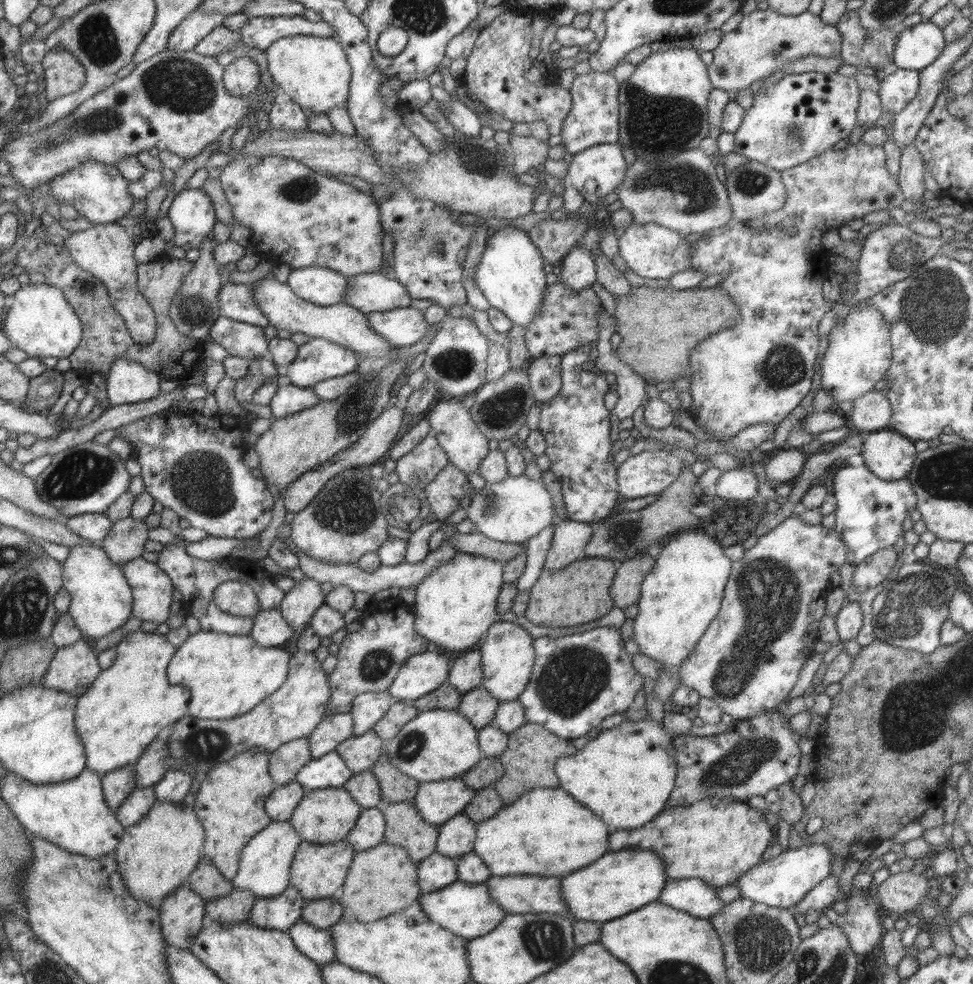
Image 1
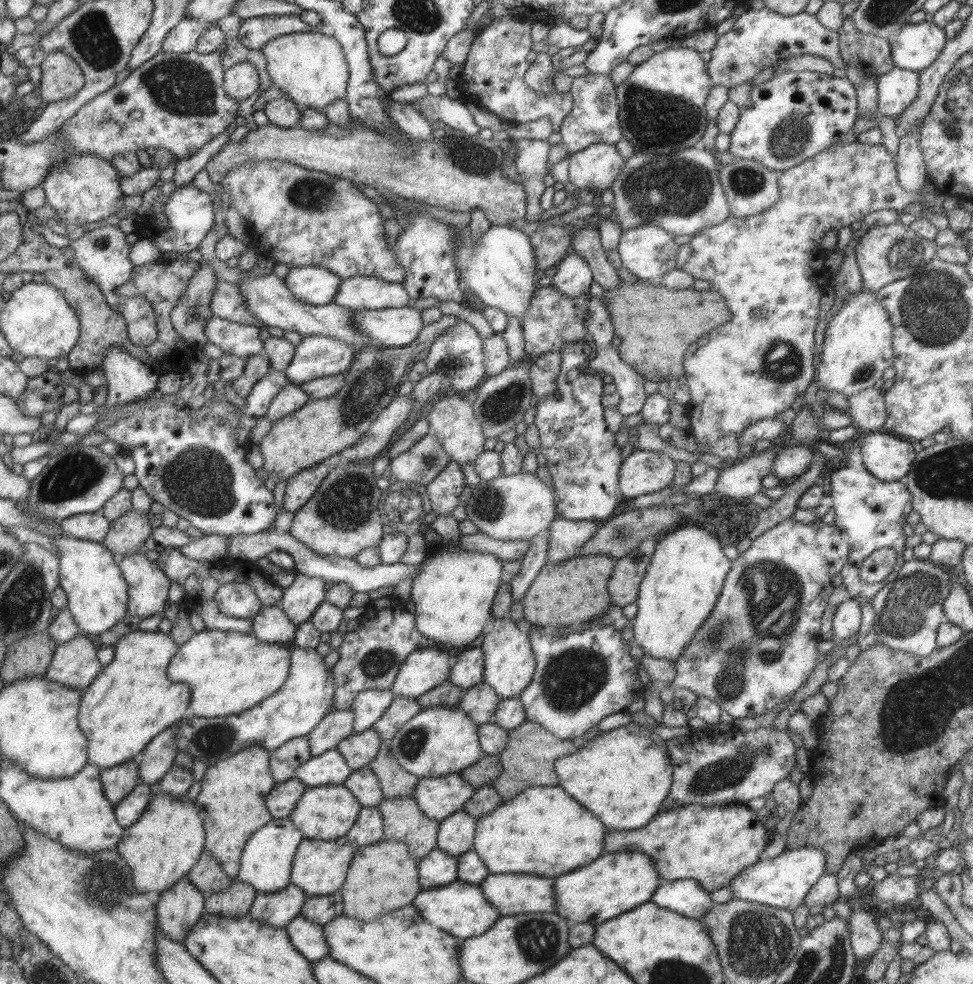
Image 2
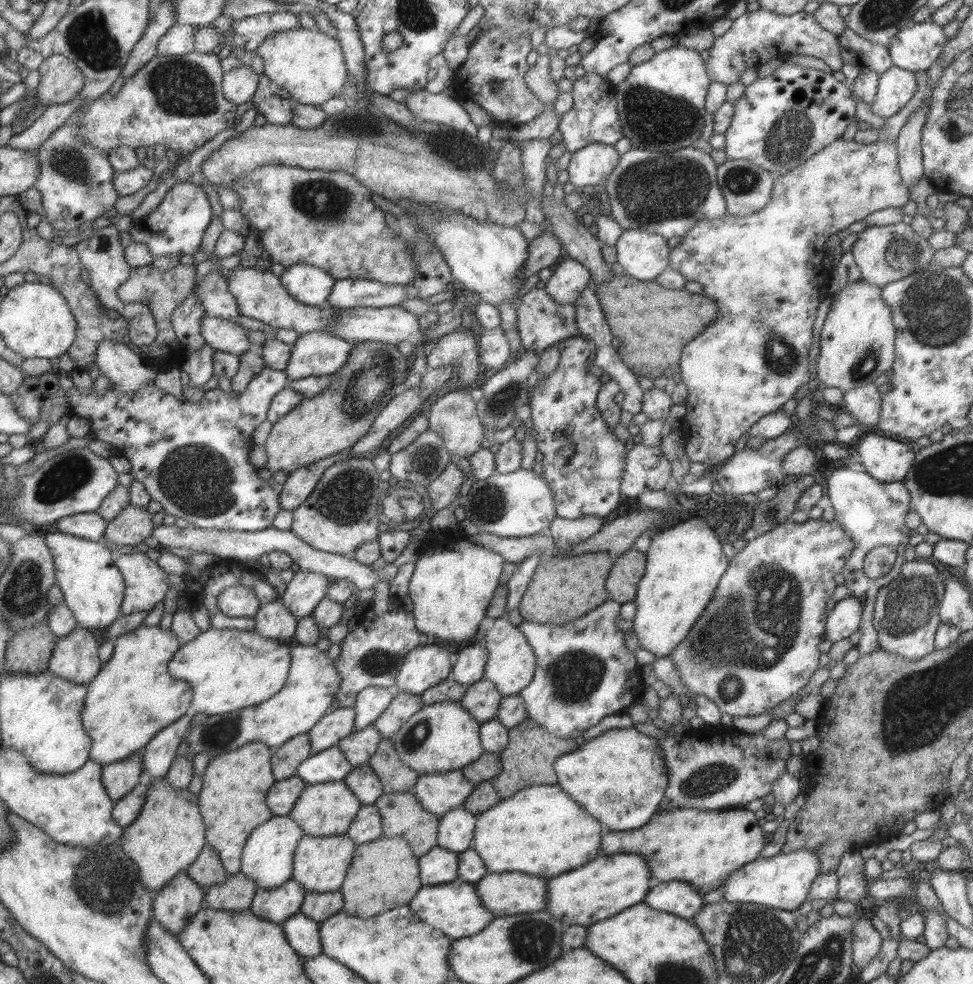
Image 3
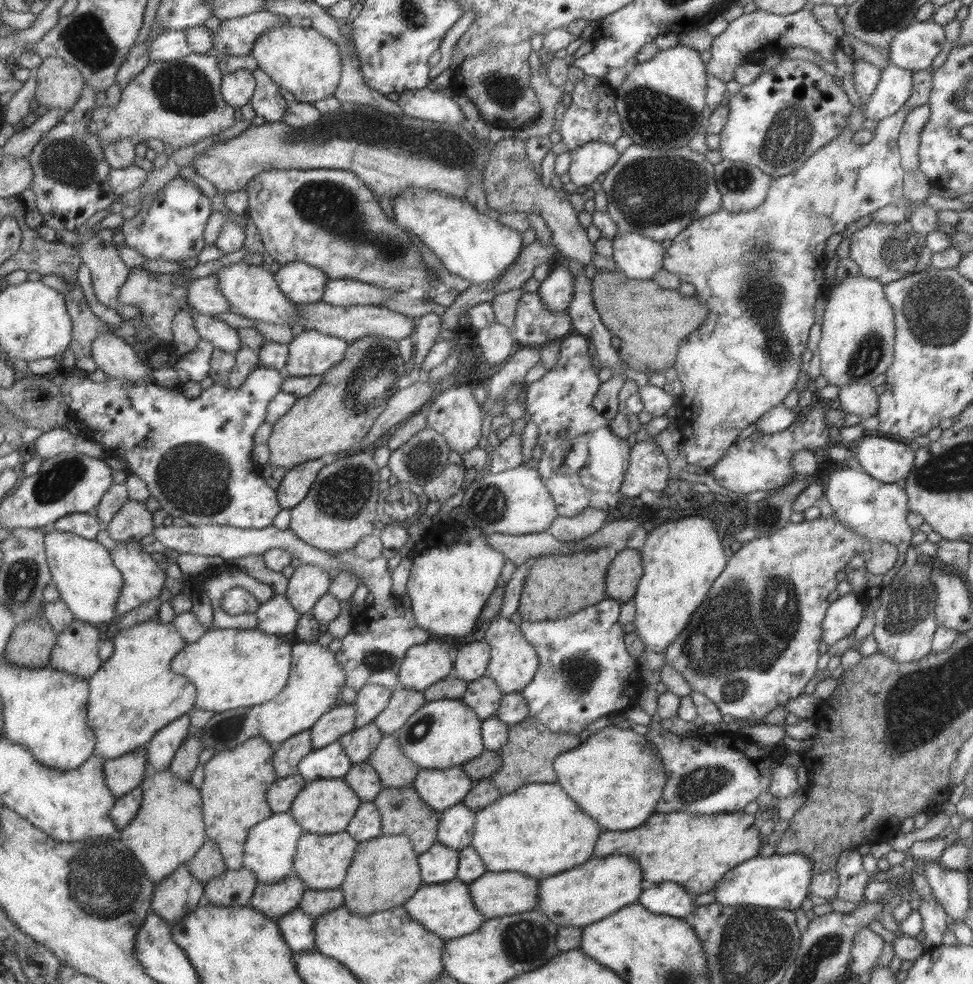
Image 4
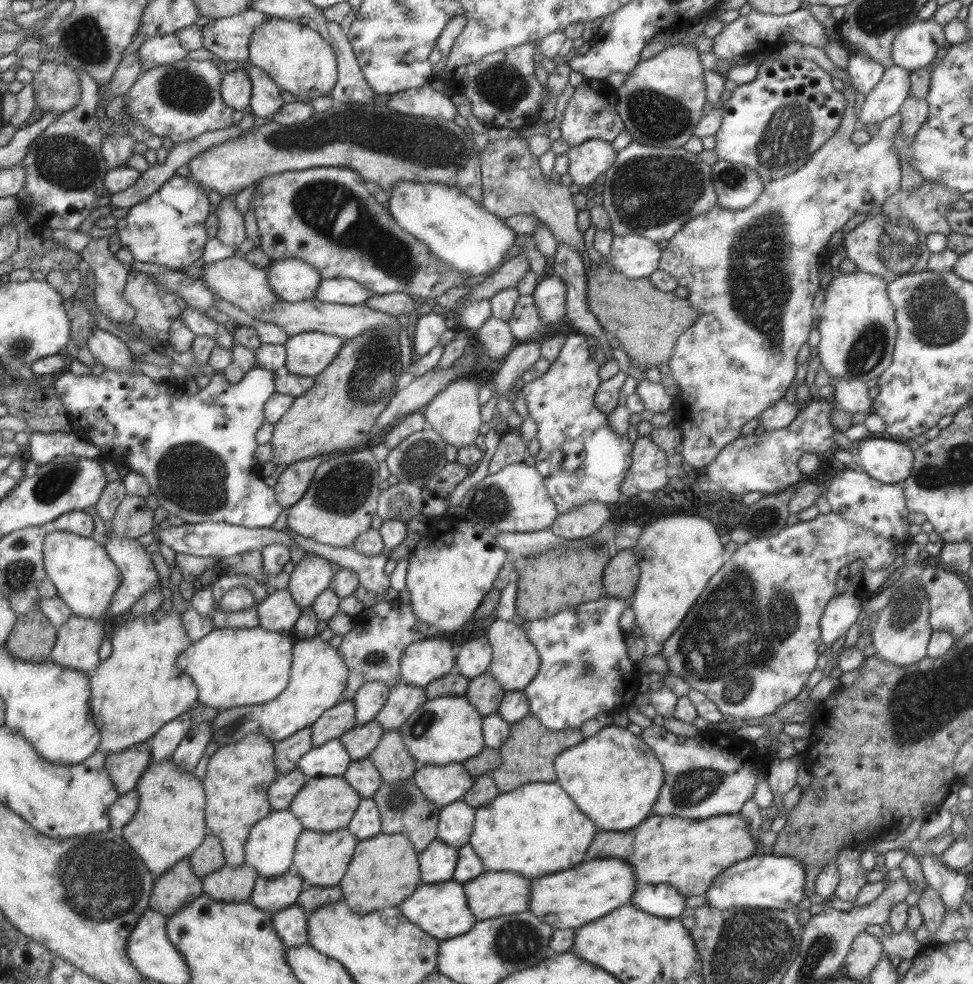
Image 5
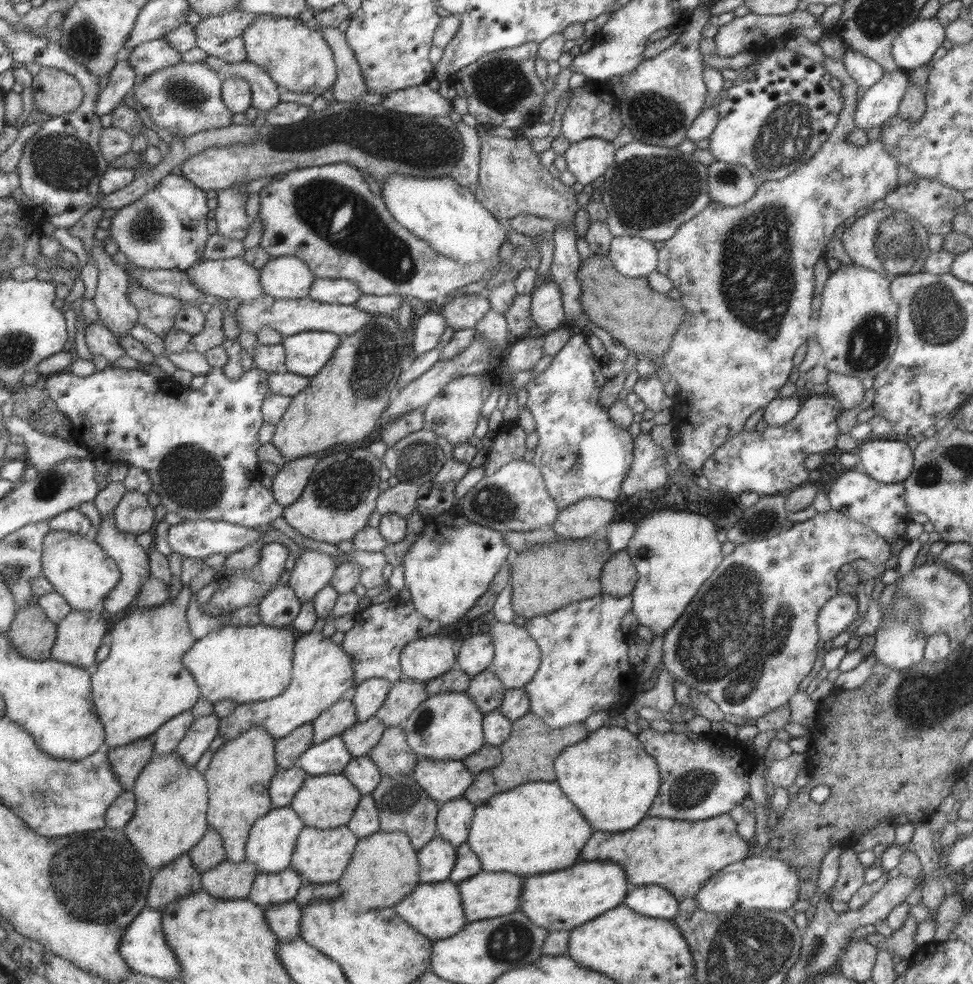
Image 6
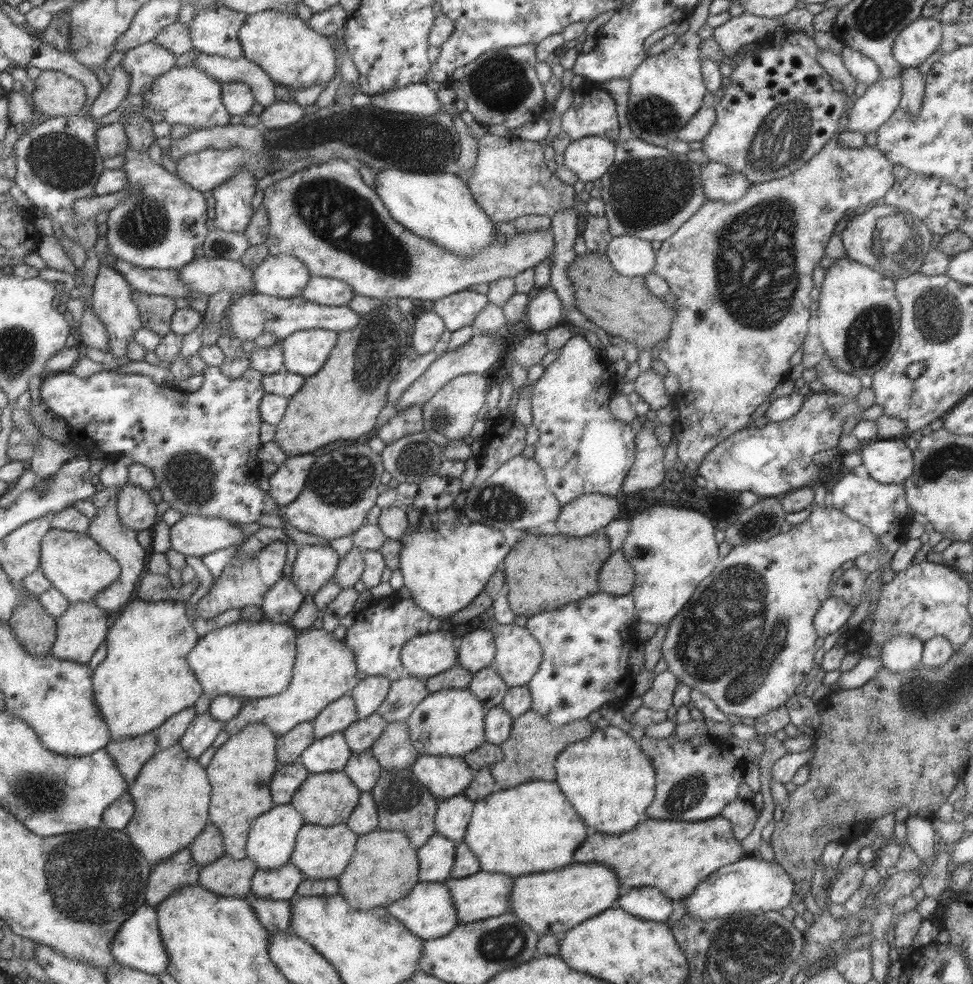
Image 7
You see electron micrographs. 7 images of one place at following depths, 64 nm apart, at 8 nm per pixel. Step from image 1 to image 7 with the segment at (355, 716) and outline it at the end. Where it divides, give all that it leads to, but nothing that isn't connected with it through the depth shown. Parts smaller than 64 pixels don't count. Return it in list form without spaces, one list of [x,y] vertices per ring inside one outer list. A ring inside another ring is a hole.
[[[368,676],[358,680],[349,696],[354,701],[357,718],[367,718],[376,712],[377,707],[383,703],[390,688],[390,680],[385,676]]]

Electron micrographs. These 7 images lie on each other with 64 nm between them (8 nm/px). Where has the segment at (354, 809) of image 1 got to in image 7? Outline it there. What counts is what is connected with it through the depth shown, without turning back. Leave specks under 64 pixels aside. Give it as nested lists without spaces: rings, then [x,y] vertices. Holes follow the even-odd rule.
[[[343,771],[325,773],[308,773],[307,778],[299,785],[291,797],[291,806],[301,814],[304,822],[321,826],[333,826],[344,823],[349,813],[357,806],[360,790],[347,778]]]

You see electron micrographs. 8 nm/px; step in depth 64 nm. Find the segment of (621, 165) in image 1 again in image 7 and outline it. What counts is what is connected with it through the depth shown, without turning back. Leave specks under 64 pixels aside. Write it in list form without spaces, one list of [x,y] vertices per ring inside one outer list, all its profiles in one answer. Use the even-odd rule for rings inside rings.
[[[598,135],[585,136],[578,140],[571,141],[562,153],[563,164],[567,170],[571,170],[571,172],[575,173],[578,180],[589,186],[593,180],[601,178],[603,173],[609,168],[609,165],[613,163],[614,144],[613,141]]]

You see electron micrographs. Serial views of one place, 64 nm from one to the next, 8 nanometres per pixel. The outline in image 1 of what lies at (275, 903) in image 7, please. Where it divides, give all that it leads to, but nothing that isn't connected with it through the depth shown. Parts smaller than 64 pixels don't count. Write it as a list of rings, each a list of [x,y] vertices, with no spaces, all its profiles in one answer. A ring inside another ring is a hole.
[[[301,918],[288,928],[289,936],[297,950],[318,965],[335,962],[335,947],[328,930],[317,928]]]

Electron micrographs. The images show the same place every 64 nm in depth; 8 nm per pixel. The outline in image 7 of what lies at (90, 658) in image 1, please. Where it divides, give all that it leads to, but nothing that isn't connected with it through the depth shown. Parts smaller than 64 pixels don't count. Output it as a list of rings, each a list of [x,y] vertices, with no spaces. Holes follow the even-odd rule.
[[[68,604],[67,610],[56,619],[56,639],[49,654],[61,660],[73,660],[87,665],[97,646],[106,638],[108,612],[91,604]]]

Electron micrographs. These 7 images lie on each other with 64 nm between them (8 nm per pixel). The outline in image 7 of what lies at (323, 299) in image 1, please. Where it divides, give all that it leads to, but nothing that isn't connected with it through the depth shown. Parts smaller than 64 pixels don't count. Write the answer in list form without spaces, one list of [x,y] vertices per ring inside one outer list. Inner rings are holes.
[[[267,254],[261,263],[251,270],[255,292],[277,298],[300,295],[309,278],[311,275],[303,262],[288,254]]]

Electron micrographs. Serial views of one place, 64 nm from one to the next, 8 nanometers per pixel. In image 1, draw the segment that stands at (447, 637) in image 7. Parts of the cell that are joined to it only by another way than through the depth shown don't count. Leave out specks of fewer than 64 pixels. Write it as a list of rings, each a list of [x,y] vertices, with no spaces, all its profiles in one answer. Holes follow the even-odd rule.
[[[438,649],[409,656],[386,691],[394,701],[414,702],[446,681],[449,664]]]

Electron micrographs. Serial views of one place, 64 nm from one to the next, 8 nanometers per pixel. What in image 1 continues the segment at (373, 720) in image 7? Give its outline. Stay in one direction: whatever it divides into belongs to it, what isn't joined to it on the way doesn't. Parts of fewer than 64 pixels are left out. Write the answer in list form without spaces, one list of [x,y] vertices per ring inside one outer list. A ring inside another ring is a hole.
[[[367,731],[361,736],[351,736],[335,747],[335,752],[353,774],[369,769],[382,754],[383,741],[375,731]]]

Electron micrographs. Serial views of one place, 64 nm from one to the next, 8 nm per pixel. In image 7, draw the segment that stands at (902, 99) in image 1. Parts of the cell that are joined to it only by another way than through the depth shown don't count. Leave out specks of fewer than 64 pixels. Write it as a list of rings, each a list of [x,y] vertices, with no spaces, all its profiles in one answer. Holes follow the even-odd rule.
[[[899,75],[869,85],[863,96],[857,97],[851,106],[847,131],[863,135],[877,131],[898,108],[901,90]]]

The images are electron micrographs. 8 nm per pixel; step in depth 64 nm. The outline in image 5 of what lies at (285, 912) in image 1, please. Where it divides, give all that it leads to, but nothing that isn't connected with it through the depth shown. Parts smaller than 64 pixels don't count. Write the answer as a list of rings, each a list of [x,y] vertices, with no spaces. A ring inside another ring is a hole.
[[[290,869],[281,876],[257,876],[248,902],[270,915],[296,904],[297,896],[306,885],[301,877]]]

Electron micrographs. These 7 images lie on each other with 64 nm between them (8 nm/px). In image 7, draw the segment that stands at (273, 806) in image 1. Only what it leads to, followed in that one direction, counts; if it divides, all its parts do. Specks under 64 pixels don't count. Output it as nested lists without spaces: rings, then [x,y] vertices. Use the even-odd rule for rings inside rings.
[[[298,762],[277,764],[269,781],[271,798],[275,805],[289,804],[299,785],[307,778],[308,772]]]

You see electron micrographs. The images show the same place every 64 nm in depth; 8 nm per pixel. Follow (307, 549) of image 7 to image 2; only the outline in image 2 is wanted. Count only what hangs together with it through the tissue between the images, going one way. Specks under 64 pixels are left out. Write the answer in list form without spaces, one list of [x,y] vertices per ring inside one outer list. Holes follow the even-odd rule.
[[[296,574],[293,583],[282,590],[278,606],[296,628],[310,620],[317,606],[324,600],[326,591],[323,585],[319,578]]]

